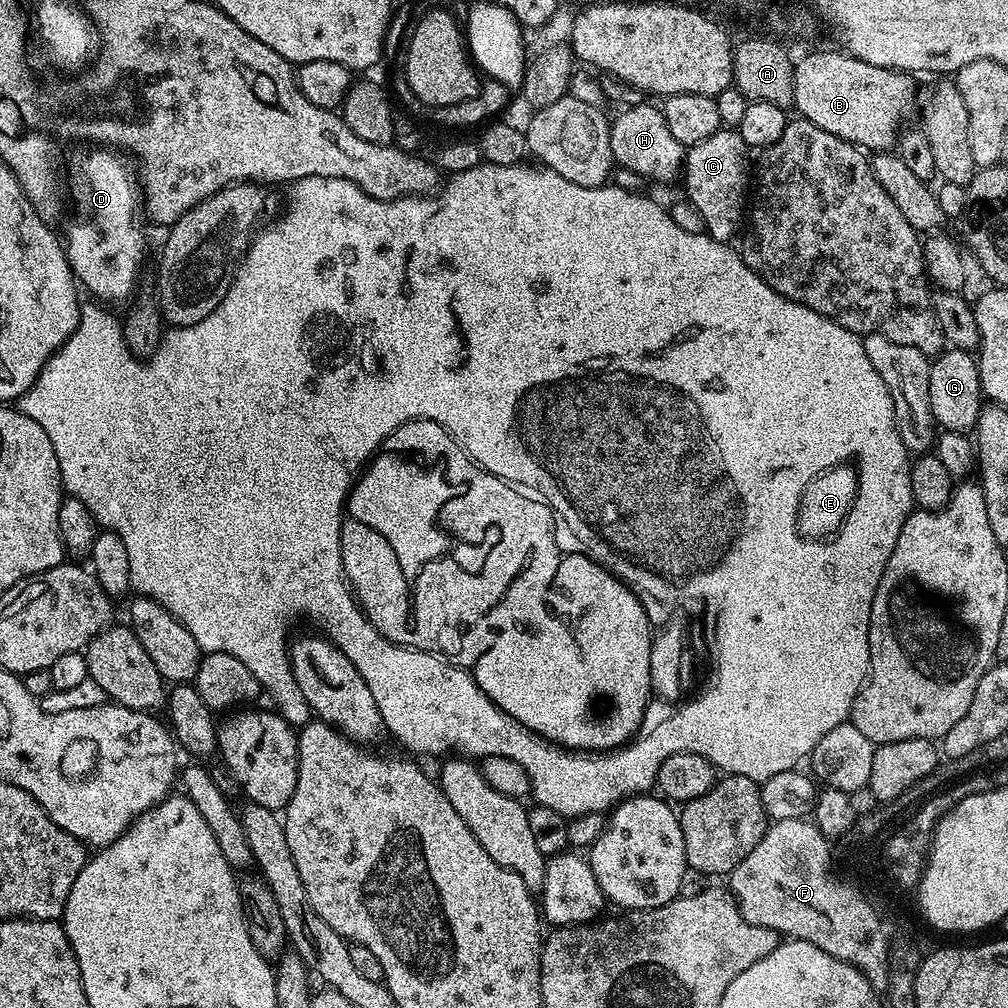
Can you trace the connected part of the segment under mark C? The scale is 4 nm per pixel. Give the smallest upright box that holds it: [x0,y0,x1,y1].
[682,127,750,241]

